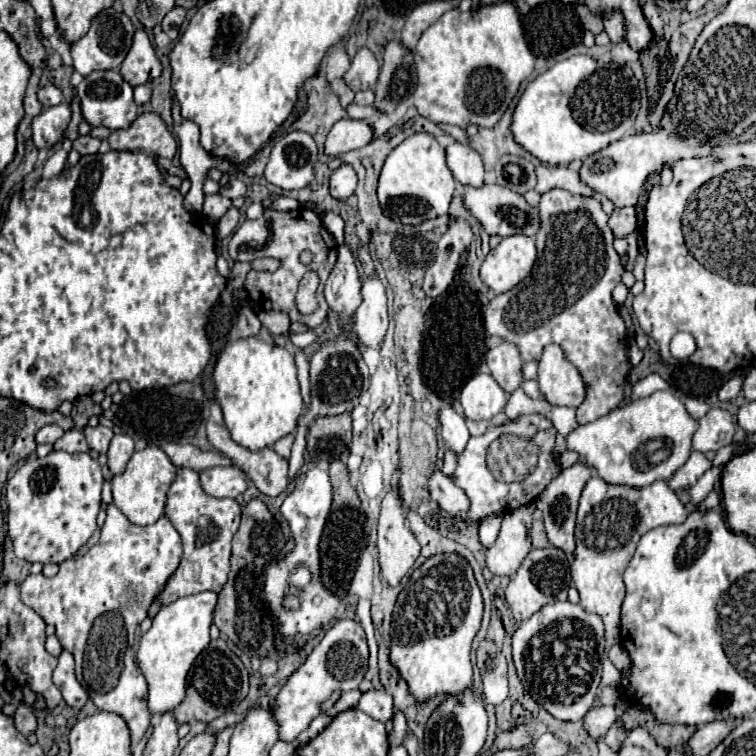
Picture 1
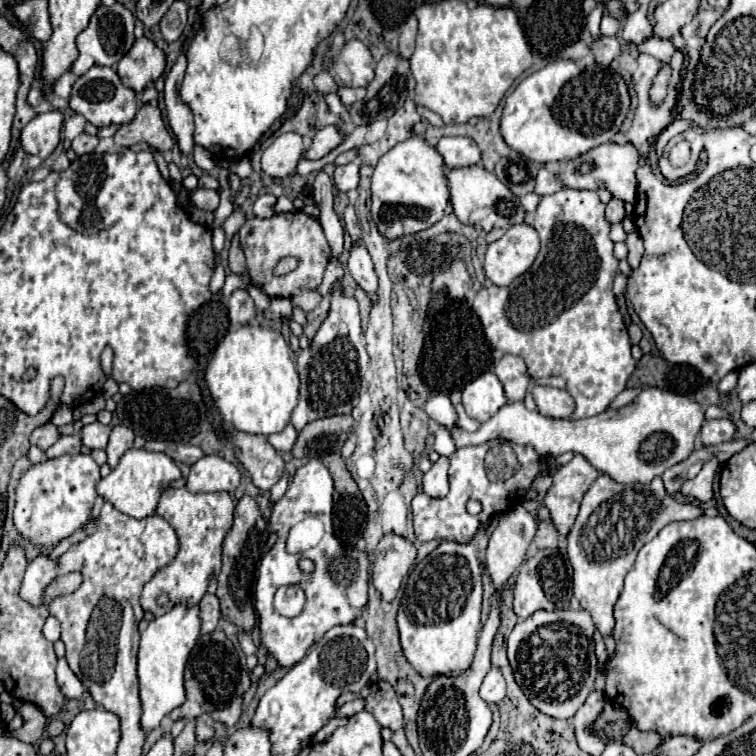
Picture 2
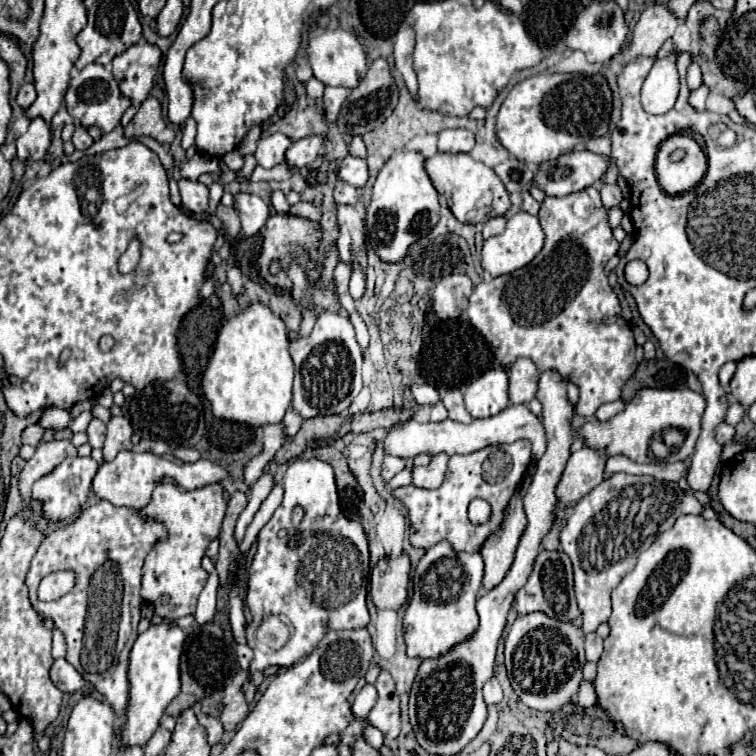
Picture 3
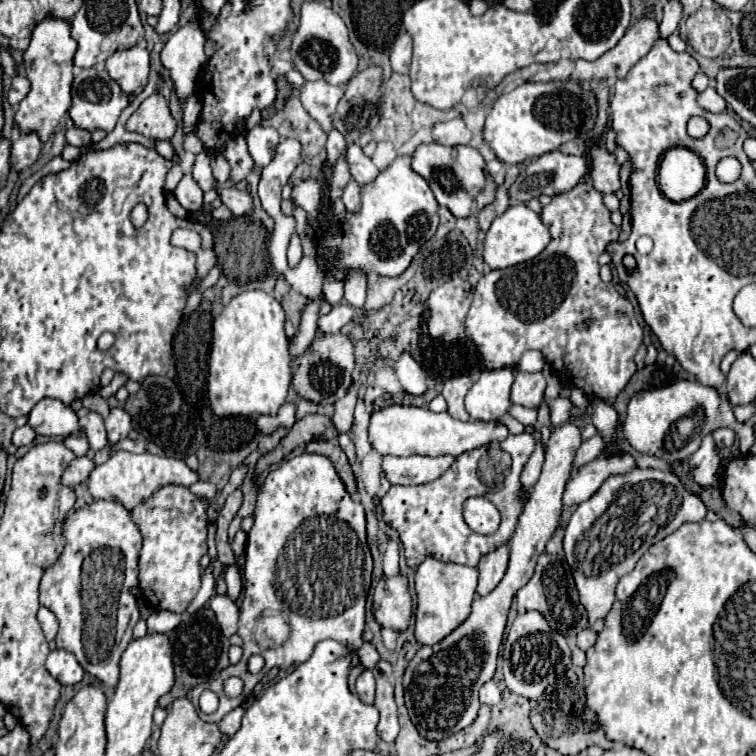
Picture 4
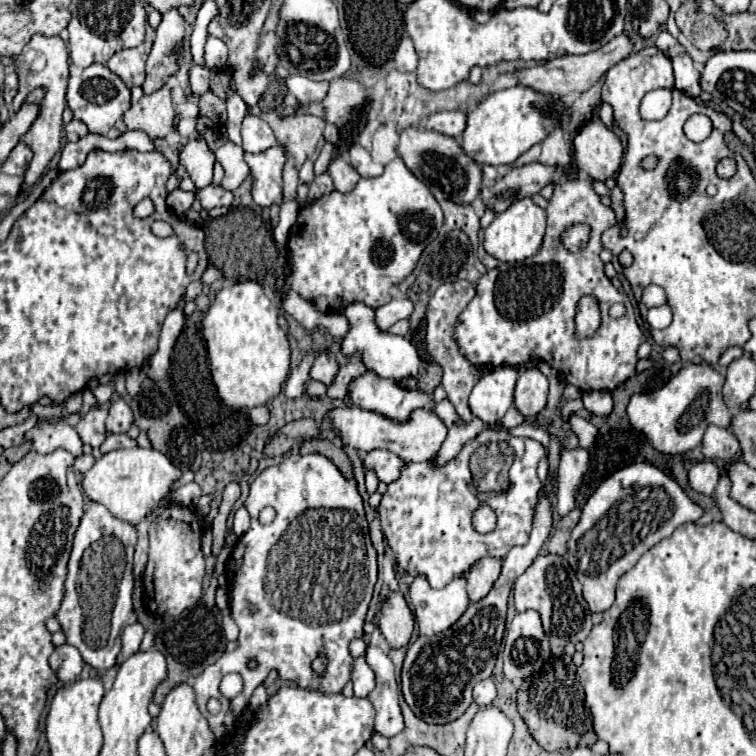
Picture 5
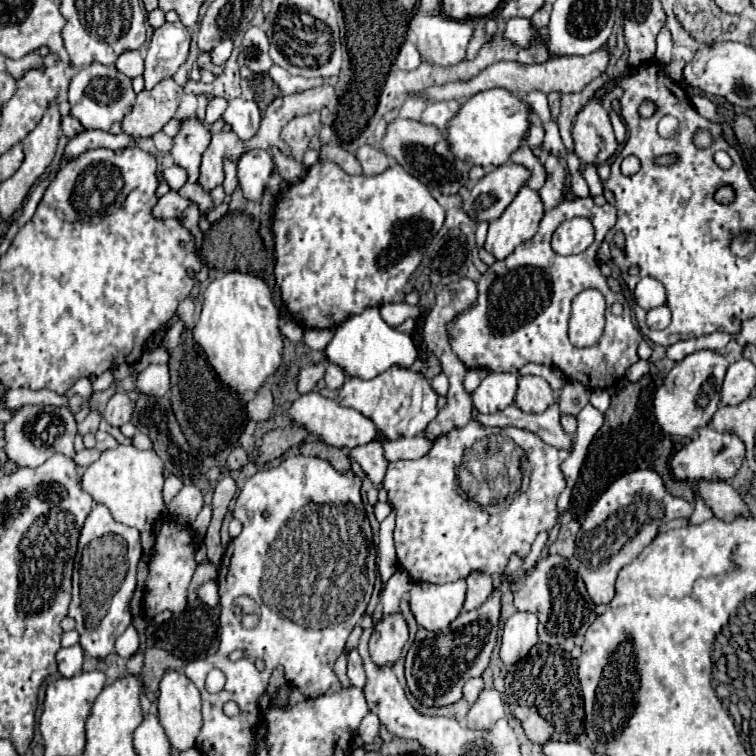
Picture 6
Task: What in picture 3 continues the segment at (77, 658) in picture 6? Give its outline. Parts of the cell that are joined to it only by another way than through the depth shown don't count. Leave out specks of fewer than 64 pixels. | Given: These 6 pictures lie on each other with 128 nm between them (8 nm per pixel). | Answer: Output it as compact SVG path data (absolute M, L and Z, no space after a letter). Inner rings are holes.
M66 658L54 660L50 668L50 678L62 692L76 692L84 686L84 678L76 668L72 668L72 664L66 662Z

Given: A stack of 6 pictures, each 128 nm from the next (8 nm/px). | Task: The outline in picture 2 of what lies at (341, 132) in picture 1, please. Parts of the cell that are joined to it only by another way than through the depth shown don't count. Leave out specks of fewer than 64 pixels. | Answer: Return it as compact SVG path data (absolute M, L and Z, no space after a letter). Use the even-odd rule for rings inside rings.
M324 126L320 132L316 132L310 146L304 150L304 158L320 160L332 148L336 148L342 140L344 140L344 134L340 134L340 130L336 126Z

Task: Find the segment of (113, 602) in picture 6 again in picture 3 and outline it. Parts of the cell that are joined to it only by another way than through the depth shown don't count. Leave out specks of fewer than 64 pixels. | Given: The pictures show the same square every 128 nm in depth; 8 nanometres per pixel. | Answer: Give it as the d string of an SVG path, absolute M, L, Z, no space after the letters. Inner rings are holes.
M100 500L98 504L84 508L74 522L54 530L44 538L26 578L32 606L40 614L50 616L56 628L64 634L66 660L82 674L82 678L92 682L96 690L104 694L120 720L126 714L128 678L126 666L118 664L116 652L122 652L132 630L130 606L140 604L140 578L144 558L150 552L152 544L156 540L162 540L164 536L166 530L160 522L146 522L132 508L116 508L110 502ZM60 570L72 570L76 574L74 588L58 600L40 602L36 596L40 580ZM94 572L96 576L92 576Z

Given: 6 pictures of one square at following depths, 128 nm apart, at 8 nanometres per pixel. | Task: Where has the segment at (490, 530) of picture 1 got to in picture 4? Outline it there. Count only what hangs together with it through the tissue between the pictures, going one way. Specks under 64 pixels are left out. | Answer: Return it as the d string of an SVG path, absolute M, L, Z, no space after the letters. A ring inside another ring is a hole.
M428 556L418 566L414 582L416 582L416 598L418 598L416 640L420 644L432 646L432 644L438 644L444 636L448 636L456 626L460 626L468 618L470 604L476 592L478 572L476 568L470 568L470 566L444 564Z

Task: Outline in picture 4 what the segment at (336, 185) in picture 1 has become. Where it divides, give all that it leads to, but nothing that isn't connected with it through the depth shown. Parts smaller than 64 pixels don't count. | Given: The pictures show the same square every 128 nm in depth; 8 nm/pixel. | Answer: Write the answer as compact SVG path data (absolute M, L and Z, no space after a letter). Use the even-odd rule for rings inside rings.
M352 144L352 146L348 148L346 158L348 158L348 164L350 164L350 174L352 174L352 178L354 178L360 186L372 182L372 180L380 174L380 170L378 170L378 168L374 166L374 162L362 152L362 148L360 148L358 144Z

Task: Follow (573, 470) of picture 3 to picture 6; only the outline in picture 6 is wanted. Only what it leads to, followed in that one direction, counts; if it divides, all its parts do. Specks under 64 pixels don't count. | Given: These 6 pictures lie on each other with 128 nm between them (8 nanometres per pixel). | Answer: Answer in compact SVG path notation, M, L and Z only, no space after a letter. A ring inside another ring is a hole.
M566 382L566 384L560 388L560 392L558 392L560 412L576 416L576 414L588 404L588 396L590 396L590 390L584 388L582 384Z

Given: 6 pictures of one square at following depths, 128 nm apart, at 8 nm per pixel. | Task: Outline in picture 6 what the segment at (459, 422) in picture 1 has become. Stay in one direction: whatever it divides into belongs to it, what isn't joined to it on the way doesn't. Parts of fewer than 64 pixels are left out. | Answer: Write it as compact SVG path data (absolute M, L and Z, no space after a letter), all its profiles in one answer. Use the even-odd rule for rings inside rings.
M366 308L362 314L350 316L346 322L342 322L334 330L332 340L324 348L324 354L326 354L328 362L340 366L344 370L344 374L356 376L362 380L370 380L370 378L386 372L394 364L408 368L414 364L414 360L418 356L412 338L408 334L388 326L382 320L378 308Z

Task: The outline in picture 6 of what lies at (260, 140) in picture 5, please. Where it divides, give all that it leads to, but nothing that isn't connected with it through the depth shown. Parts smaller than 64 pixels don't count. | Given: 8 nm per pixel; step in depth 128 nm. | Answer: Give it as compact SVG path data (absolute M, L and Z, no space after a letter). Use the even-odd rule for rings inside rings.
M234 98L228 102L228 108L224 112L224 122L230 124L232 130L242 140L250 140L260 126L260 110L254 100ZM274 148L274 162L280 176L289 184L296 182L304 175L304 168L301 163L296 162L292 157L280 154L278 148Z

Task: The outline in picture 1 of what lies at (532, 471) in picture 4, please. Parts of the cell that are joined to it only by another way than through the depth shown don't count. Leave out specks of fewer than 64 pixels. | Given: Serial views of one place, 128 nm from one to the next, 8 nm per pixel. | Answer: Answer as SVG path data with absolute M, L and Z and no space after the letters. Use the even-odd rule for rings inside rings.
M530 504L504 514L498 540L490 550L486 550L486 566L492 574L512 576L522 564L524 556L532 550L528 532L534 510L536 506Z

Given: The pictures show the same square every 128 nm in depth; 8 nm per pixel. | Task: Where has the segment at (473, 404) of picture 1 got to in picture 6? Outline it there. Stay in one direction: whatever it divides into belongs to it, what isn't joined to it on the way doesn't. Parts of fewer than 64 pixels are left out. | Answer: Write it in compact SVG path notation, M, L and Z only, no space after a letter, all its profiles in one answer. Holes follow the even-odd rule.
M490 372L482 380L482 384L476 388L476 392L472 394L472 402L482 414L494 414L494 412L504 410L506 406L510 406L514 402L516 388L518 388L516 374Z

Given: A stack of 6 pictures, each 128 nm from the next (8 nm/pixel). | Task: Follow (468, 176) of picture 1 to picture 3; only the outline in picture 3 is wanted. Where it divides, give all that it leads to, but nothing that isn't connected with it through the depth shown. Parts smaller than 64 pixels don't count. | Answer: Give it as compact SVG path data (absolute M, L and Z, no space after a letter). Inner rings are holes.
M446 128L438 132L438 150L440 152L470 152L474 148L474 134L466 128Z

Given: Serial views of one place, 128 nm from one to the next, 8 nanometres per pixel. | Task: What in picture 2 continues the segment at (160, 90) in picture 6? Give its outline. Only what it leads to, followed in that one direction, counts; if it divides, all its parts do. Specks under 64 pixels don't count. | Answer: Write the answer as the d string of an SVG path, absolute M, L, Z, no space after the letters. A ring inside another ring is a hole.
M150 102L142 104L130 124L122 124L114 134L114 142L120 146L134 146L138 142L146 142L160 152L166 152L174 146L170 132L166 130L164 120L160 118L160 108Z

